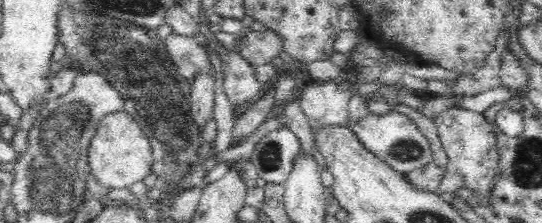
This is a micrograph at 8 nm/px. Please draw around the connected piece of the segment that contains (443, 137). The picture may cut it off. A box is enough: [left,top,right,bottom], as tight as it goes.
[434,107,500,205]

